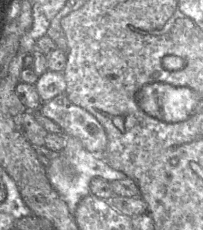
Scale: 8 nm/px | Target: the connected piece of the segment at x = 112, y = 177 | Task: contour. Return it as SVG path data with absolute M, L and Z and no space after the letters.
M82 149L72 158L66 158L62 152L54 154L46 167L46 174L52 187L74 212L79 202L91 194L90 182L101 177L109 182L125 179L125 173L113 169L102 154L94 154Z

